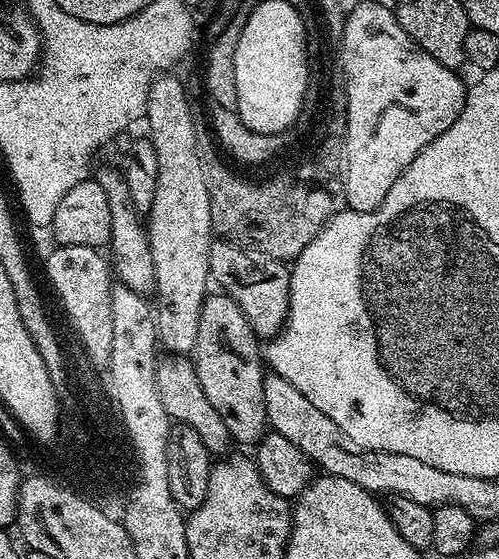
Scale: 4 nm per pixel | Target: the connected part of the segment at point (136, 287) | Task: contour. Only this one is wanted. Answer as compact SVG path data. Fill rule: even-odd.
M112 166L98 170L95 171L94 181L102 188L102 192L106 192L106 201L110 204L110 240L106 247L110 255L110 269L123 285L129 286L134 292L145 296L155 295L154 256L150 252L145 219L134 208L134 200L130 200L130 188L126 188L123 173Z

